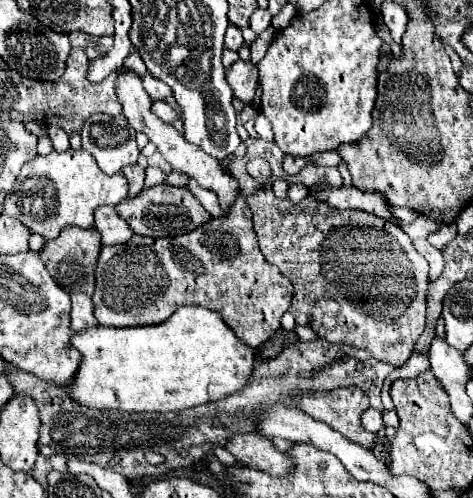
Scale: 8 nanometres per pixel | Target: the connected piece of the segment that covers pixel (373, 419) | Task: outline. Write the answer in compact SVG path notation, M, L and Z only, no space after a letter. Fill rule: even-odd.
M366 409L362 413L362 427L370 433L378 433L382 427L382 413L376 409Z

